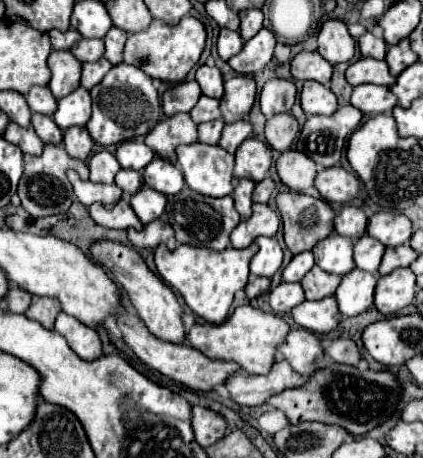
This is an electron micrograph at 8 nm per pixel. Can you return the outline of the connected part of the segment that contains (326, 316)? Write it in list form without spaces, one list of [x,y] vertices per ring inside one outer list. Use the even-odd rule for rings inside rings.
[[[326,297],[320,301],[304,301],[292,309],[292,319],[296,325],[314,331],[314,333],[330,333],[338,327],[342,313],[338,311],[336,299]]]

